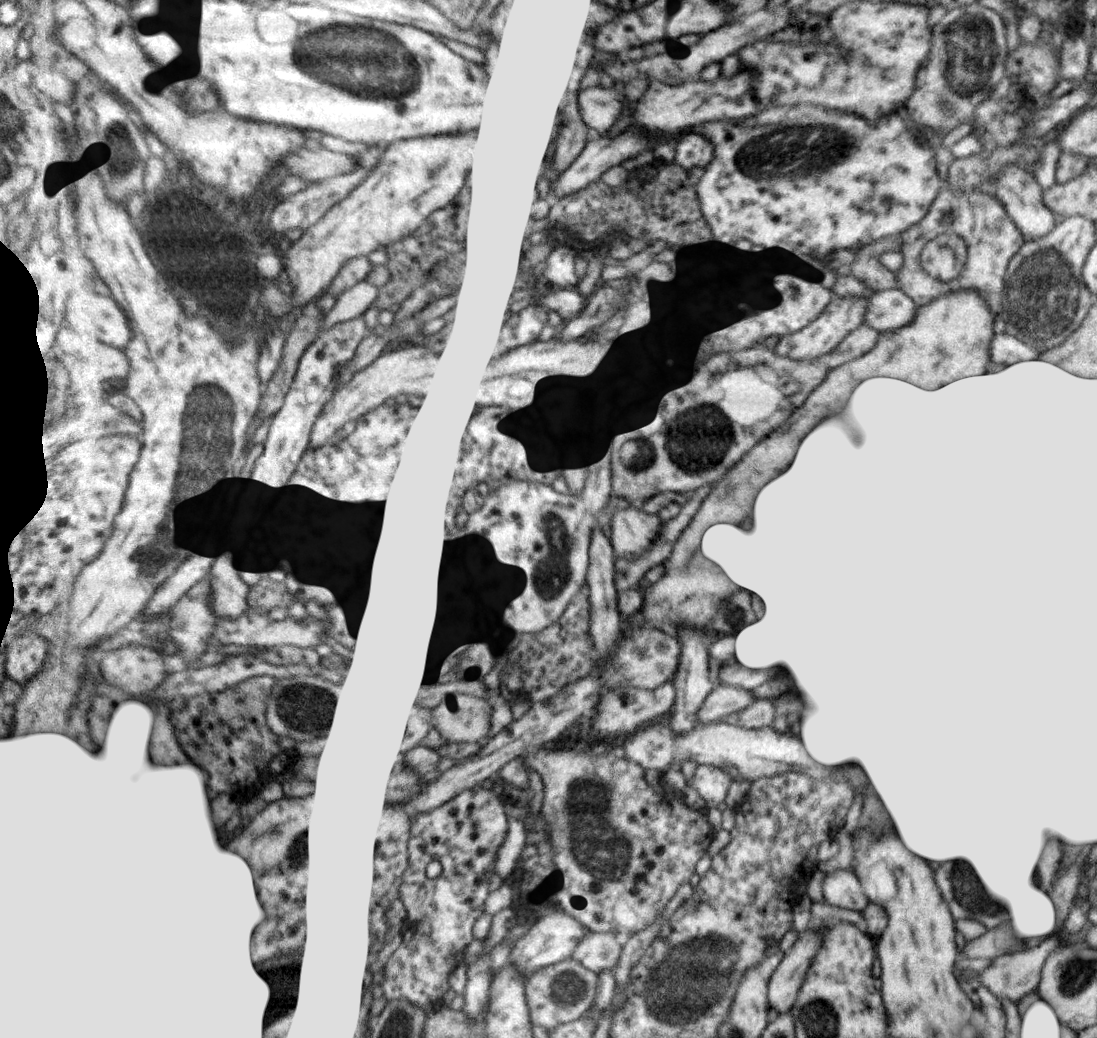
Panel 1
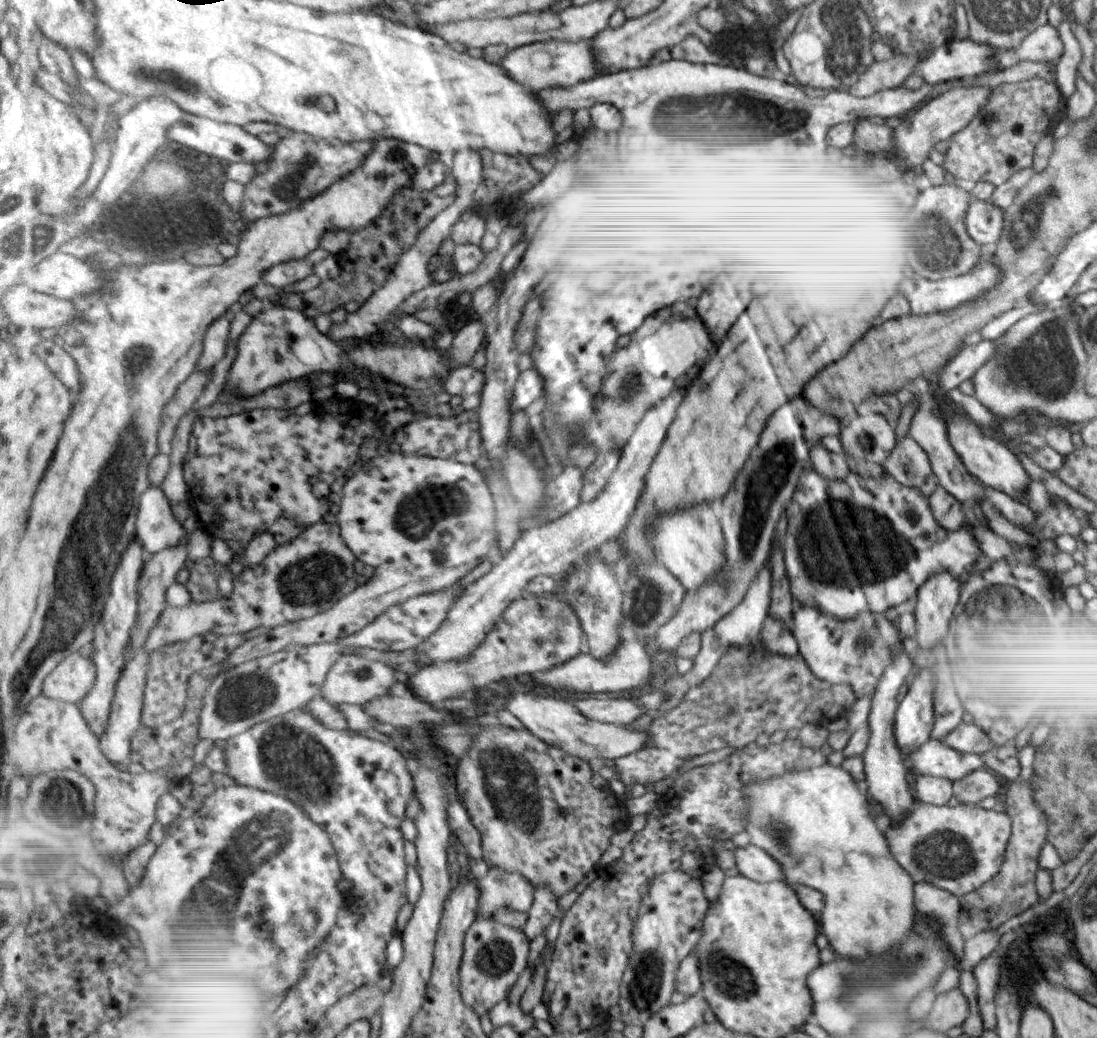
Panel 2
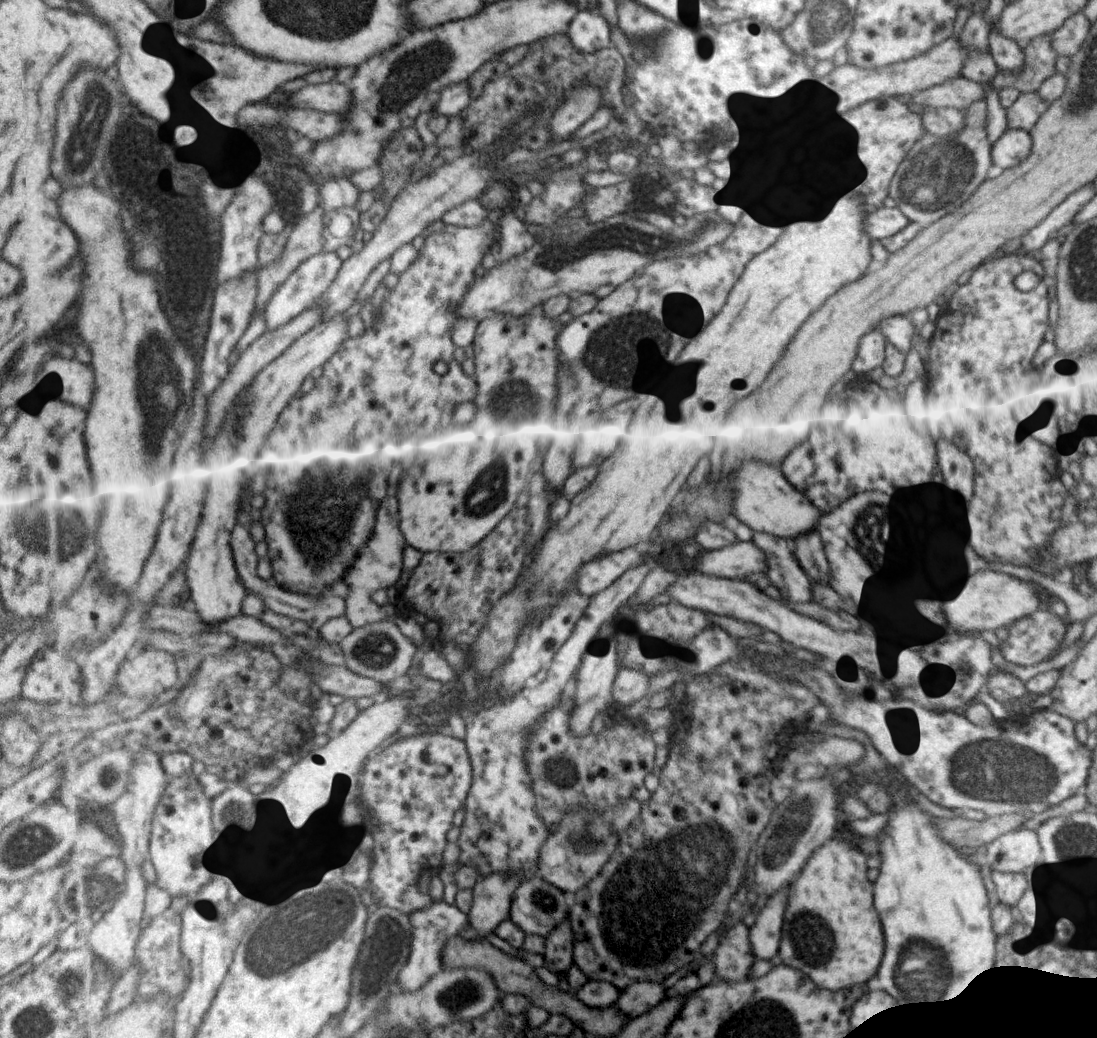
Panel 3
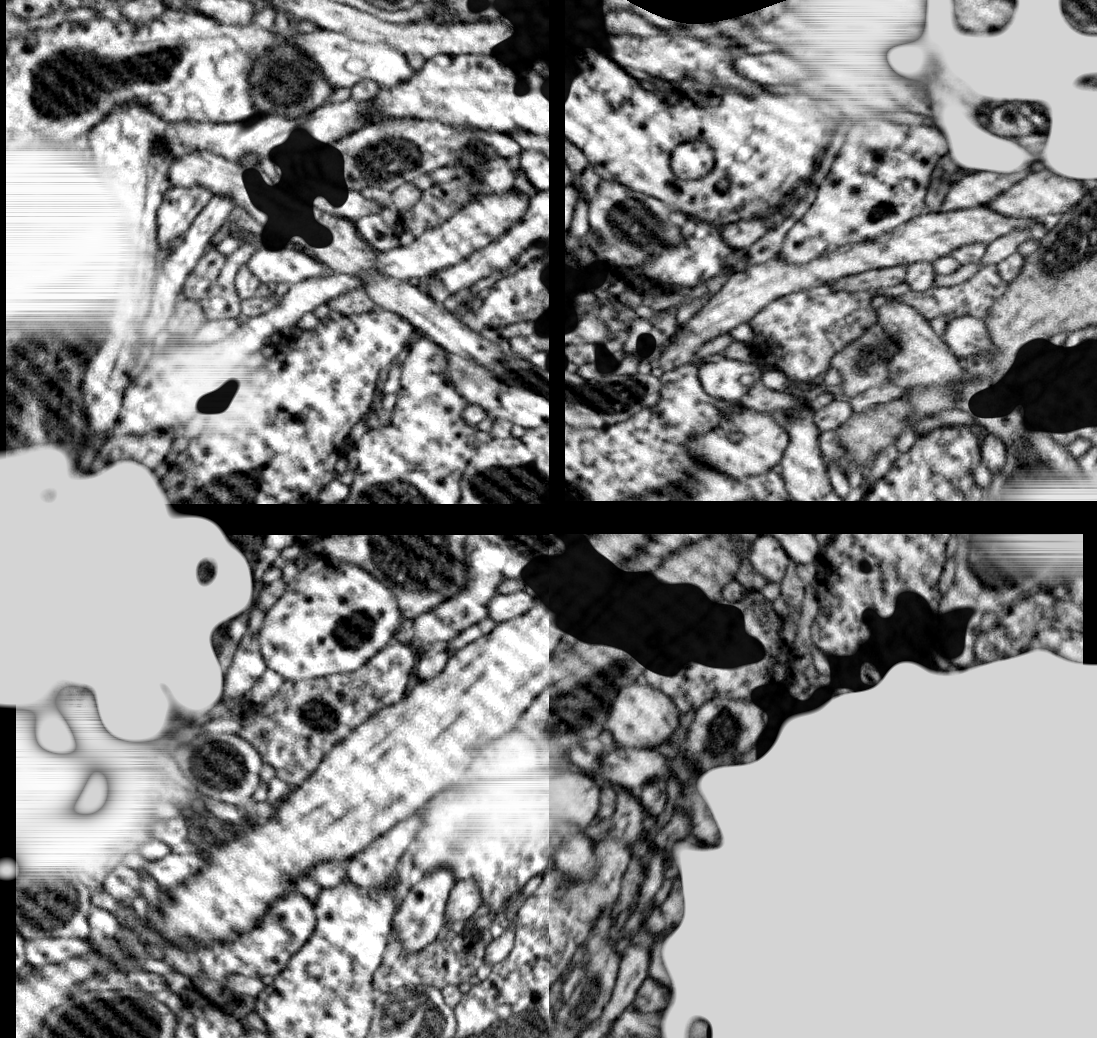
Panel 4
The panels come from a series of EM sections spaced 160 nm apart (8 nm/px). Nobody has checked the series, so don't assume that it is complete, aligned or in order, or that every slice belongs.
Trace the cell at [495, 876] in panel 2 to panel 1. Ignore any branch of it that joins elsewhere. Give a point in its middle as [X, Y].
[553, 939]

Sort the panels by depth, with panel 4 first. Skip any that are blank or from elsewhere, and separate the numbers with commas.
4, 3, 1, 2

